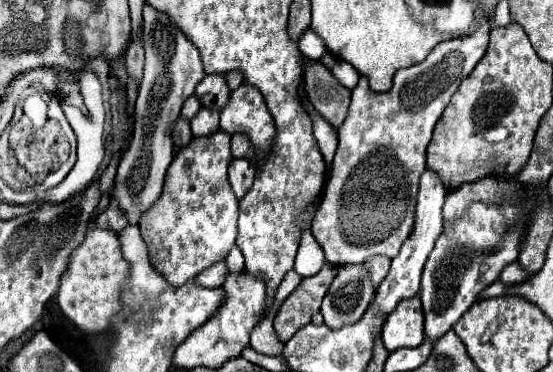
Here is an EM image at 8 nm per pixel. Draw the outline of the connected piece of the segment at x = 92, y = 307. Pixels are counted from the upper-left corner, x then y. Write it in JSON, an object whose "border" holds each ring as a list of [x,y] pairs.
{"border":[[[89,225],[85,241],[71,253],[67,271],[61,277],[57,305],[63,315],[73,321],[83,333],[101,333],[111,325],[111,319],[123,309],[123,285],[129,279],[129,265],[123,259],[119,237],[113,231]]]}

